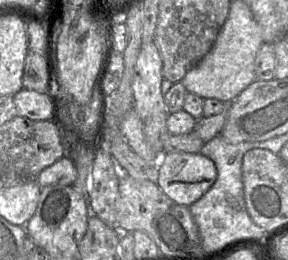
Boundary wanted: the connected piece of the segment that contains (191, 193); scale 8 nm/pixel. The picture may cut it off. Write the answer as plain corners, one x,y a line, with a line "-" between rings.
200,153
163,154
157,185
171,200
189,207
215,183
215,163

